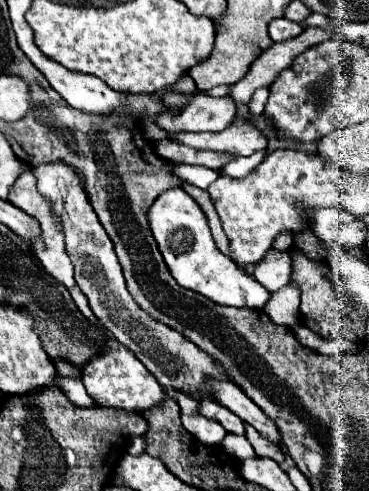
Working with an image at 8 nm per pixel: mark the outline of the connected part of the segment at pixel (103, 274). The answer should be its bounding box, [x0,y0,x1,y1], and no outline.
[34,165,230,397]

